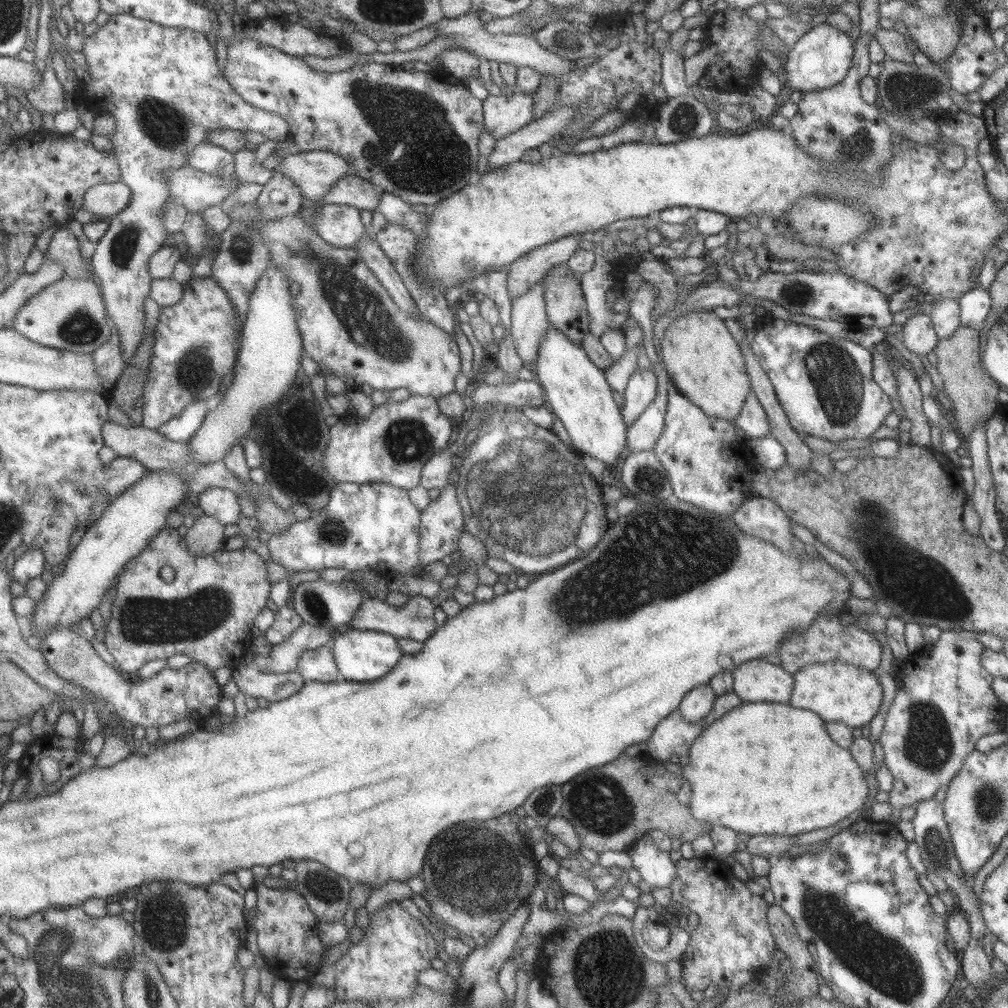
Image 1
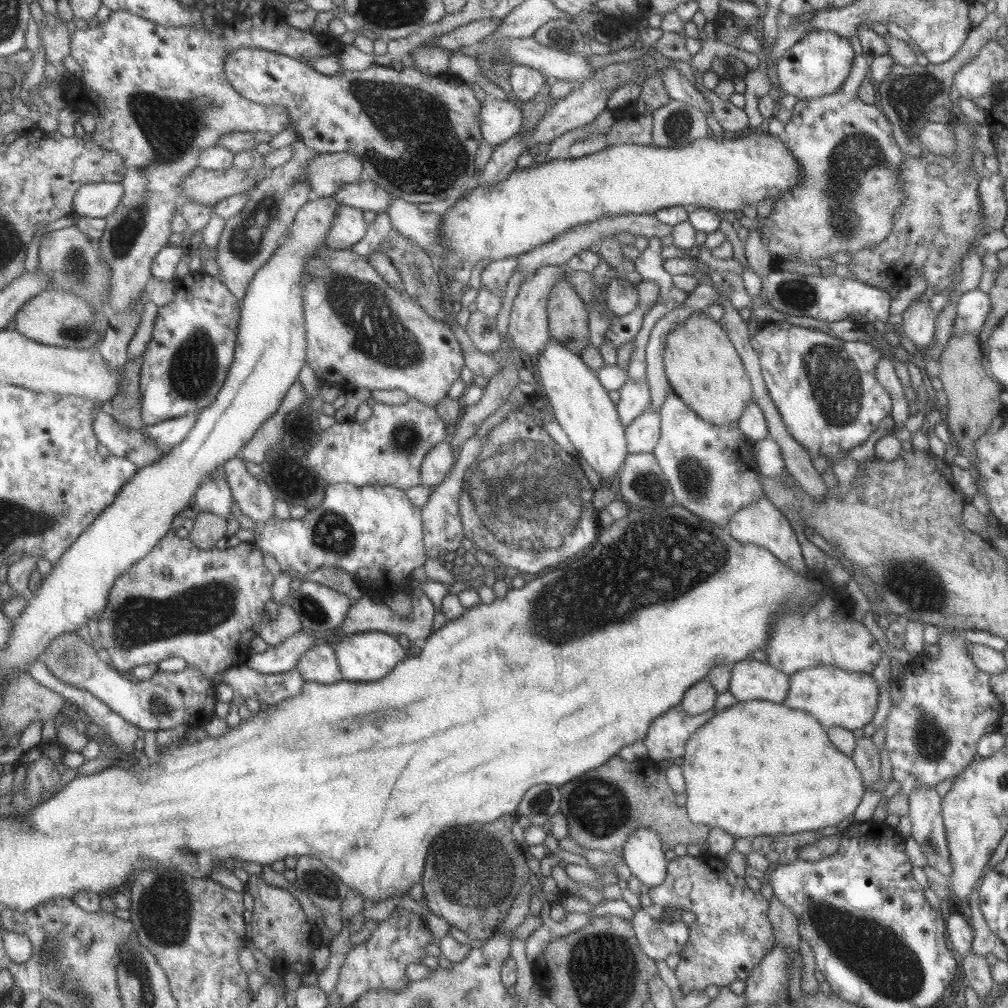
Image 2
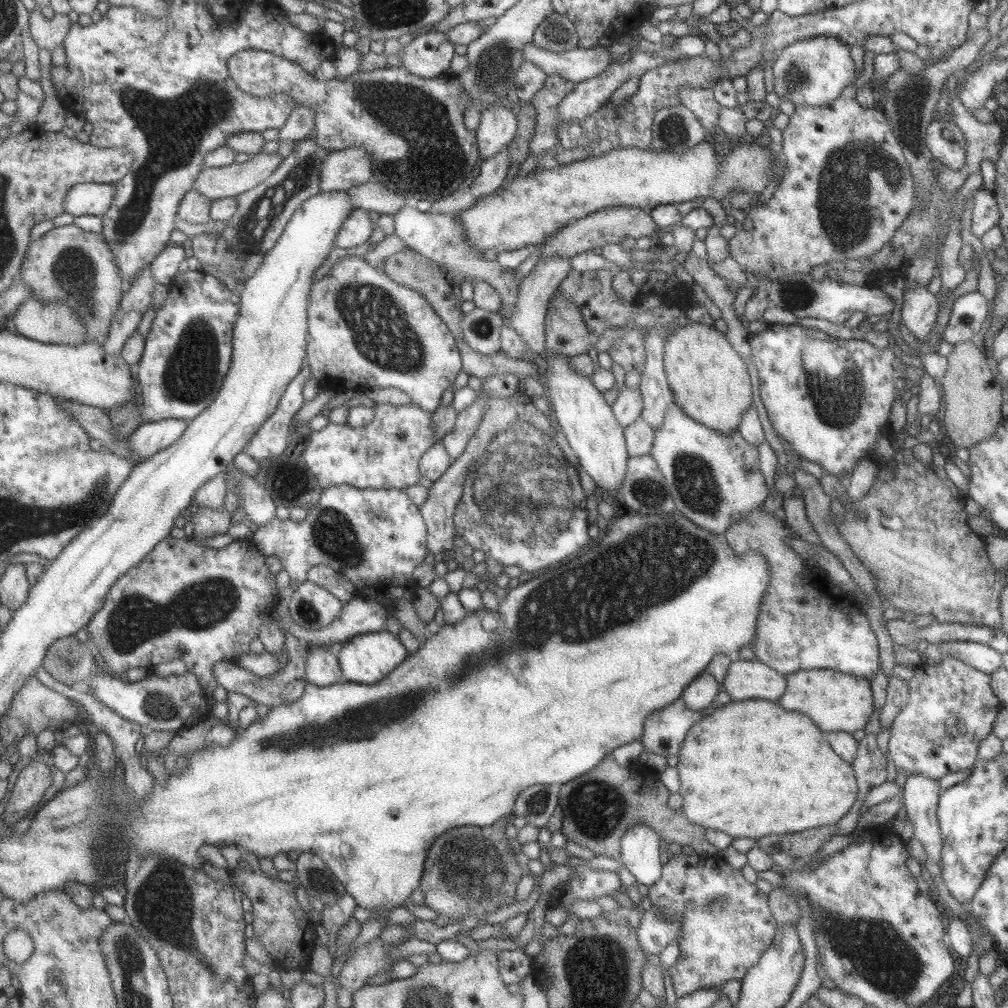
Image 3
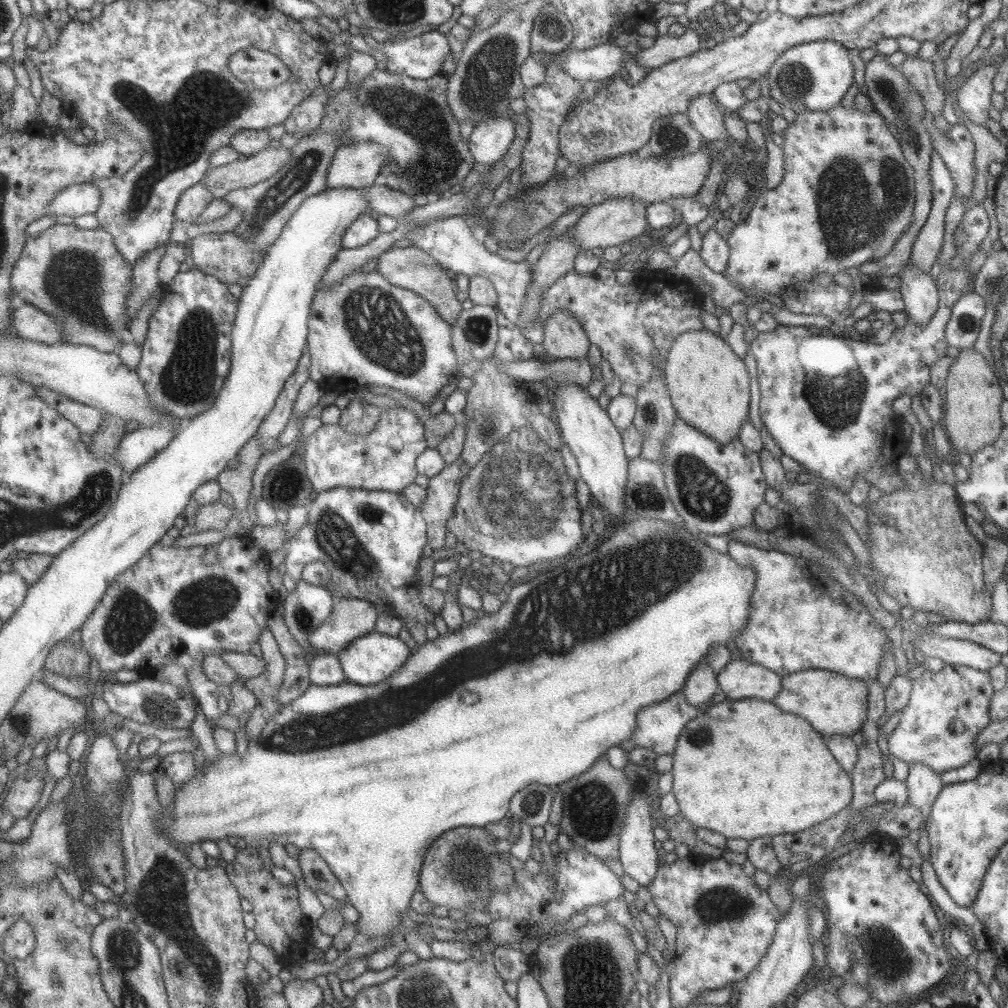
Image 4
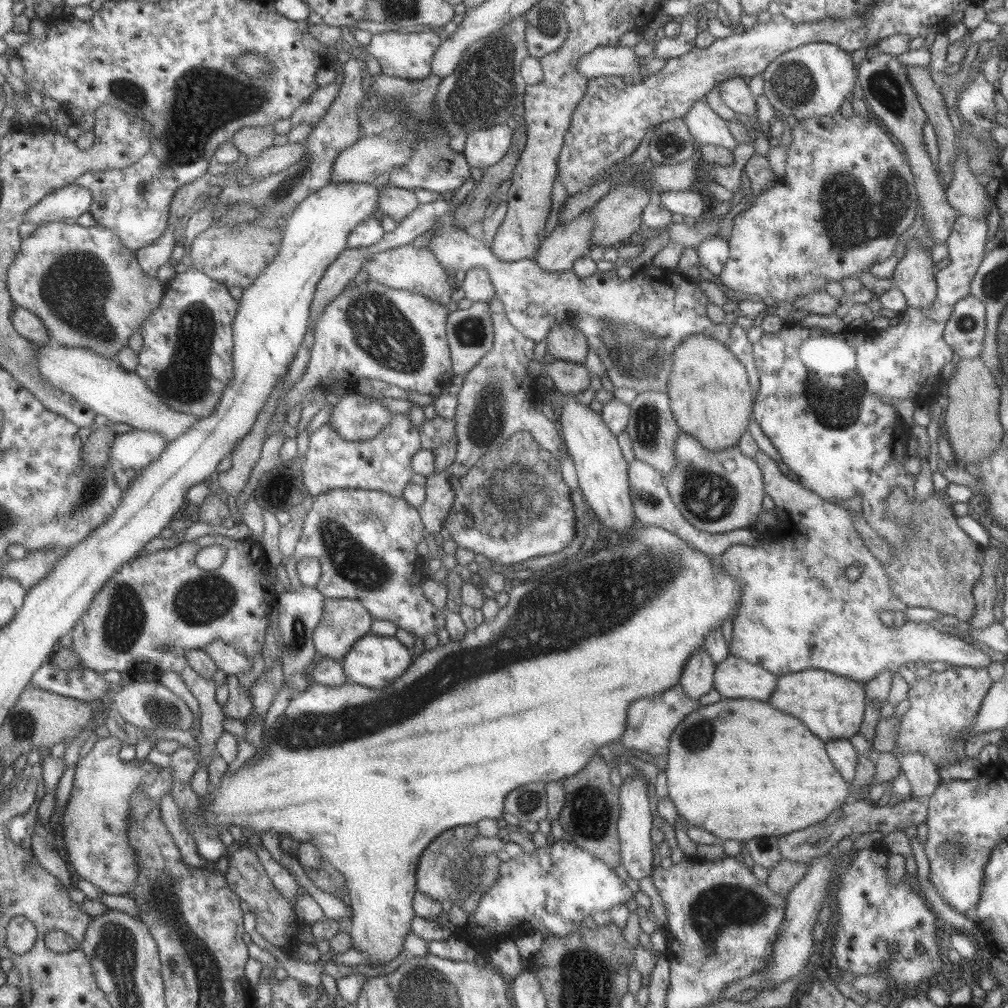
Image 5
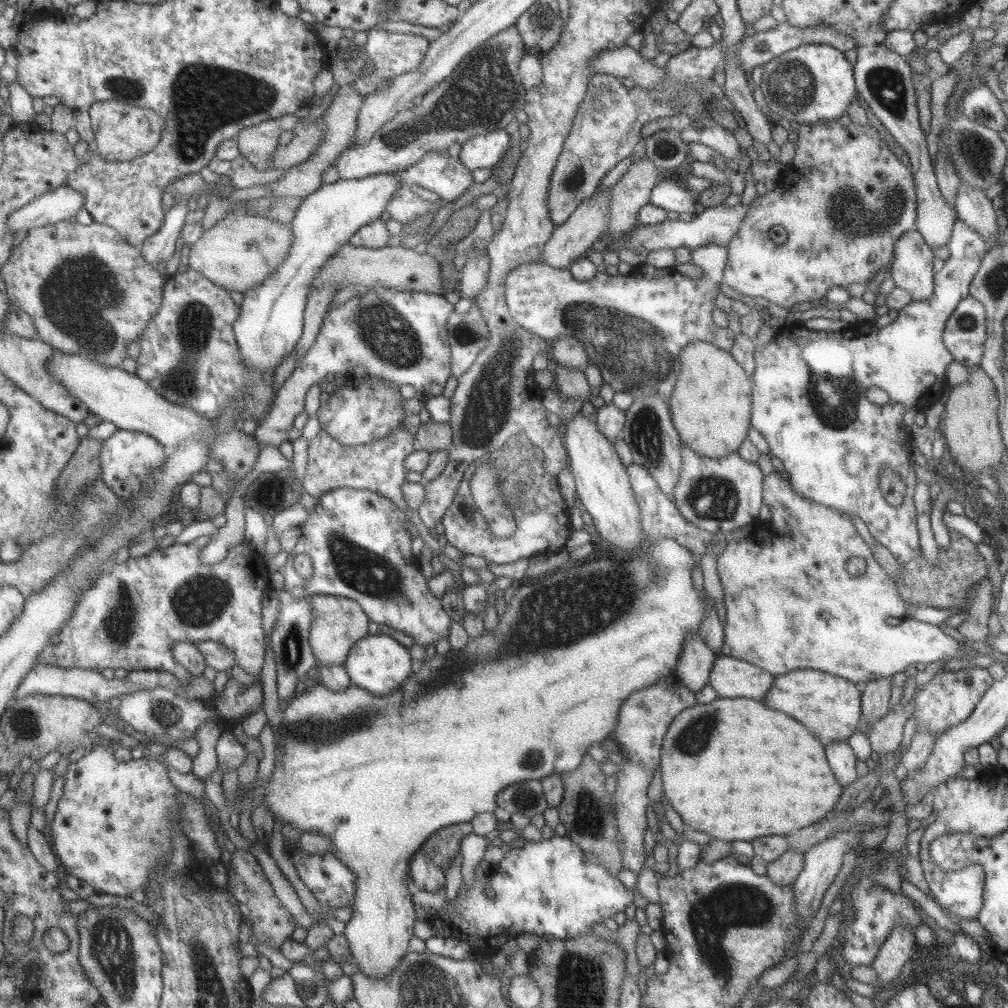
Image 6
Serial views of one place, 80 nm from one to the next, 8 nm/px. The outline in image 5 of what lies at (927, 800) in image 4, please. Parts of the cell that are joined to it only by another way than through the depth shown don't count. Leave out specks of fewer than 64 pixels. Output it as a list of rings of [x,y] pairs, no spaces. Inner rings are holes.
[[[920,752],[898,755],[900,768],[910,784],[911,798],[929,798],[939,784],[943,773],[937,771],[932,760]]]

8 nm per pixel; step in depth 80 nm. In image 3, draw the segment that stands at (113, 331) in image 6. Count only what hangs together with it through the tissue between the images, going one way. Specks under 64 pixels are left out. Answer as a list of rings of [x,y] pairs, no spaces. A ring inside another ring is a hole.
[[[73,224],[53,227],[30,244],[20,277],[35,298],[66,304],[82,322],[87,341],[99,346],[107,341],[125,282],[115,255],[101,233],[85,232]]]

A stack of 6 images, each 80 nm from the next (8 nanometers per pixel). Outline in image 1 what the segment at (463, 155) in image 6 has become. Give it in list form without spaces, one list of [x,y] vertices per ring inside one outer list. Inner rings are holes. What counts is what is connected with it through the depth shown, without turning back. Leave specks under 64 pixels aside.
[[[532,94],[489,95],[482,100],[482,126],[497,141],[531,120]]]

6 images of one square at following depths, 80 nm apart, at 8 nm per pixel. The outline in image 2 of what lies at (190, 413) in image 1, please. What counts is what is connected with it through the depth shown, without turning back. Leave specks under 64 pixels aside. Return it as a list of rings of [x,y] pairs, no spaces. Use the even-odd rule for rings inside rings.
[[[197,413],[187,415],[187,417],[168,419],[153,426],[145,425],[141,428],[142,434],[154,446],[167,446],[170,448],[179,444],[186,437],[189,429],[195,424],[195,420],[197,420]]]

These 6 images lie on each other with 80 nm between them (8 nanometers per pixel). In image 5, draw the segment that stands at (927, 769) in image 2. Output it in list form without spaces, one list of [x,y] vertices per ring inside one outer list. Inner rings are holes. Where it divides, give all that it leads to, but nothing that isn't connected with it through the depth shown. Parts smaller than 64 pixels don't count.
[[[953,666],[947,667],[942,672],[931,671],[928,676],[919,678],[908,690],[909,708],[900,716],[899,732],[897,744],[904,753],[920,752],[925,753],[936,764],[947,754],[951,753],[954,757],[964,756],[962,746],[965,740],[958,736],[958,732],[966,729],[975,718],[983,696],[991,686],[992,680],[985,667]]]

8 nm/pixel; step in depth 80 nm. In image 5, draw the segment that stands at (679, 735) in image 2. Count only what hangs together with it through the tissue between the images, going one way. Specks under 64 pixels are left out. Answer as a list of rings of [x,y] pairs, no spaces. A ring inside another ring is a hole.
[[[677,682],[669,688],[663,689],[652,695],[645,695],[632,700],[626,708],[626,721],[621,736],[617,740],[615,750],[633,750],[634,752],[646,752],[651,756],[663,756],[667,754],[669,735],[676,724],[692,710],[699,708],[697,699],[688,697],[682,686]]]

